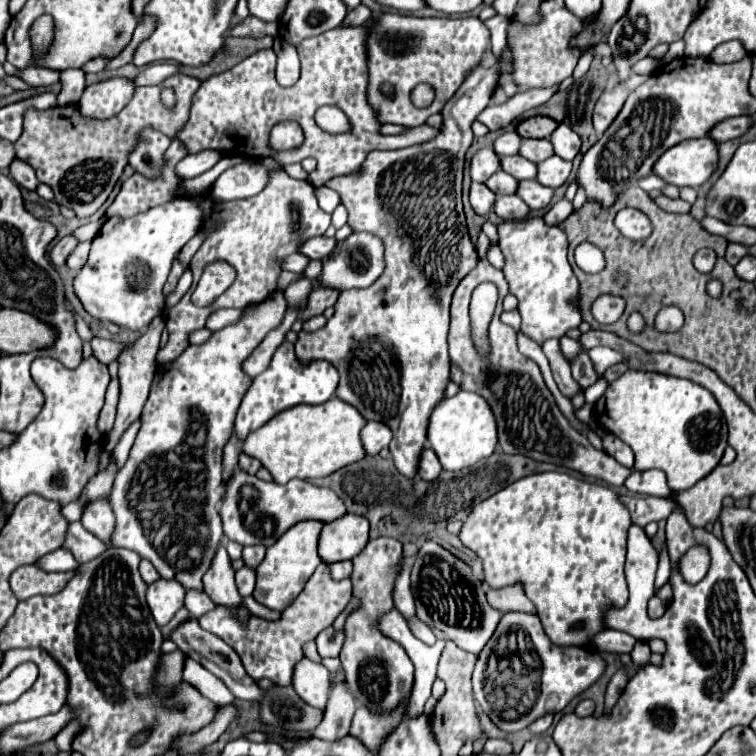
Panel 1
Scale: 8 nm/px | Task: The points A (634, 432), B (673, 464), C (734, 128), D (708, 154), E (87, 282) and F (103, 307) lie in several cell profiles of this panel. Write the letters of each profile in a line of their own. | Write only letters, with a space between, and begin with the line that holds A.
A B
C
D
E F

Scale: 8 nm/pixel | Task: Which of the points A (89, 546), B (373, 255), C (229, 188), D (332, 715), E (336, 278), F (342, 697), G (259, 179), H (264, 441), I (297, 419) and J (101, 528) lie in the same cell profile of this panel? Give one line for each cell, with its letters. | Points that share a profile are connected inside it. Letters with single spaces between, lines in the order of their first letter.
A
B E
C G
D F
H I
J

